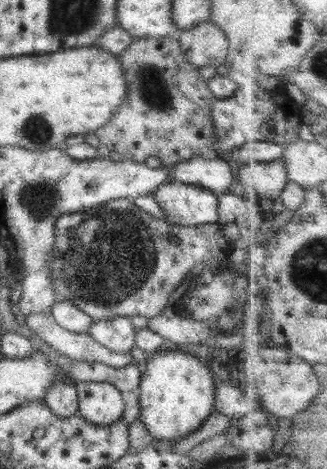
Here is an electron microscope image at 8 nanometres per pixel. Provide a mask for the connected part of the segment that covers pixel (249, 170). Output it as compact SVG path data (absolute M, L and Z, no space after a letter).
M285 161L266 163L249 163L235 167L236 190L242 192L259 192L269 194L279 200L281 190L289 182Z

